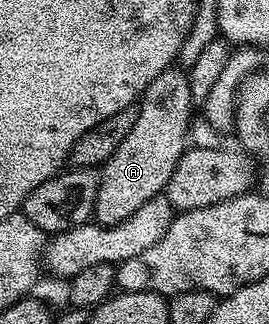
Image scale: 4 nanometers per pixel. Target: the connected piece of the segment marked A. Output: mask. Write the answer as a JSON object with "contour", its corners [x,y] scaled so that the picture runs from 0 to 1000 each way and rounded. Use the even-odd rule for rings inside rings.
{"contour":[[[636,210],[595,222],[595,235],[550,259],[509,318],[513,355],[506,383],[491,383],[491,407],[446,432],[446,457],[431,457],[372,515],[346,682],[372,698],[442,698],[506,654],[506,642],[550,630],[550,617],[613,590],[669,481],[699,460],[714,373],[706,336],[725,327],[688,213]]]}

